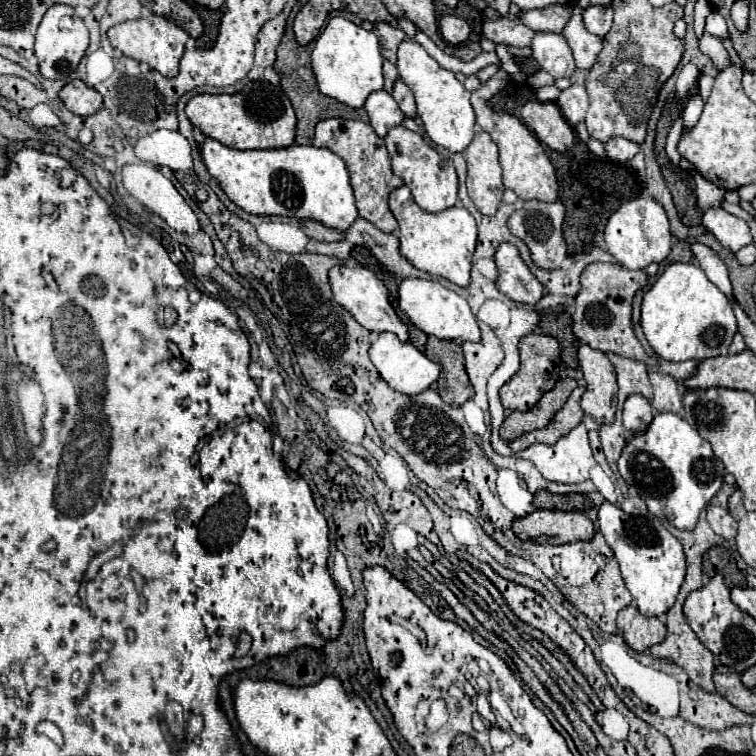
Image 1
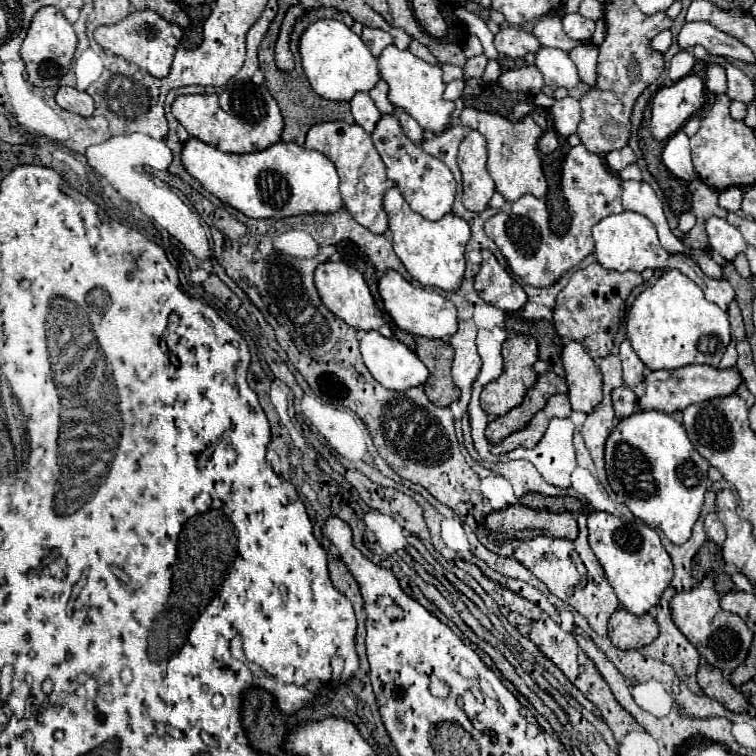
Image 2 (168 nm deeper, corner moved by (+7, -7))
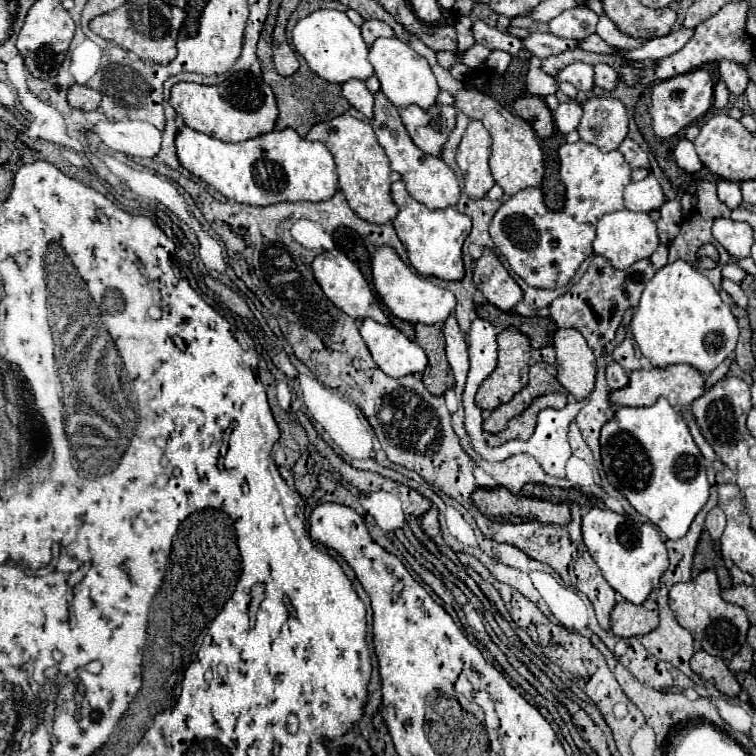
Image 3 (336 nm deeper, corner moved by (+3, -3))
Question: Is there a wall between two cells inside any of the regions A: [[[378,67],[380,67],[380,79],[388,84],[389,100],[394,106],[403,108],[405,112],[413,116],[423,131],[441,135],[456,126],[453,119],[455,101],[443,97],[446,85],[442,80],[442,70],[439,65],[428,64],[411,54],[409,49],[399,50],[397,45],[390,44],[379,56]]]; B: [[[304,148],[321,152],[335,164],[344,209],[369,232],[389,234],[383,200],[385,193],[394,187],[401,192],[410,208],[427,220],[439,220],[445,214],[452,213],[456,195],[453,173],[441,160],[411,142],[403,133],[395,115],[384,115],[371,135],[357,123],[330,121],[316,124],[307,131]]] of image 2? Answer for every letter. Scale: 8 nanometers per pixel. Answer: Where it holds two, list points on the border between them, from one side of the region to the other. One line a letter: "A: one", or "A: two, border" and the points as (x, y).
A: one
B: two, border (370, 135), (374, 147), (385, 166), (385, 175), (396, 186)

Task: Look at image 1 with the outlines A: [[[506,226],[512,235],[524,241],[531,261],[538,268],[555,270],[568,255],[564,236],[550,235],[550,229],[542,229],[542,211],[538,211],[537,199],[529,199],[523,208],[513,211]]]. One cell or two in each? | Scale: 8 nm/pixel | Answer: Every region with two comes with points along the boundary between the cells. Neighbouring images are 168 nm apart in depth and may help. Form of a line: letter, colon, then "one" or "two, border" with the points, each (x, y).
A: one

